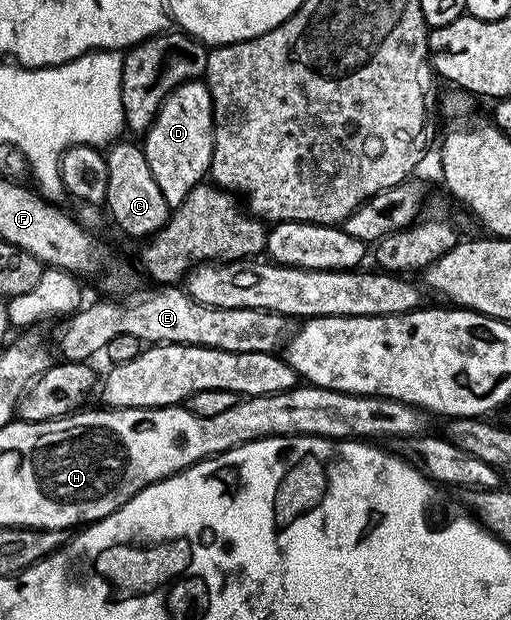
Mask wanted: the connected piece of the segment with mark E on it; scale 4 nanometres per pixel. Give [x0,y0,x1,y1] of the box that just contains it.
[59,285,288,362]

